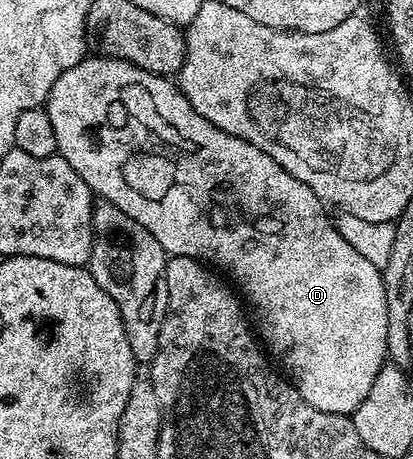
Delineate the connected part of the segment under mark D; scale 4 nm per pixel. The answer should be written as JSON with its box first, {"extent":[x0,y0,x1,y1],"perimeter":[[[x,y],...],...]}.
{"extent":[45,56,387,414],"perimeter":[[[84,56],[73,68],[61,72],[45,103],[49,120],[53,120],[53,132],[57,132],[59,157],[73,164],[73,172],[77,172],[77,176],[81,176],[81,180],[89,184],[96,199],[121,208],[125,216],[137,220],[137,224],[141,224],[141,228],[145,228],[145,232],[149,232],[149,236],[153,236],[153,240],[157,240],[157,244],[161,244],[161,248],[170,257],[195,258],[226,275],[241,295],[262,345],[269,348],[270,357],[282,367],[291,385],[297,388],[297,392],[301,392],[305,400],[309,400],[309,404],[313,404],[313,408],[321,408],[321,412],[334,414],[354,414],[361,400],[369,396],[369,388],[373,388],[373,380],[377,380],[377,372],[385,365],[387,358],[385,288],[380,267],[369,264],[369,260],[365,260],[365,256],[361,256],[361,252],[357,252],[357,248],[353,248],[353,244],[349,244],[349,240],[345,240],[345,236],[337,232],[328,207],[315,195],[313,188],[309,188],[309,184],[301,184],[301,180],[281,168],[281,164],[277,164],[277,160],[273,160],[269,152],[261,152],[261,148],[237,136],[229,136],[229,132],[221,132],[221,128],[209,124],[205,116],[192,108],[187,97],[170,77],[145,72],[145,68],[137,68],[137,64],[123,58],[91,57]]]}

